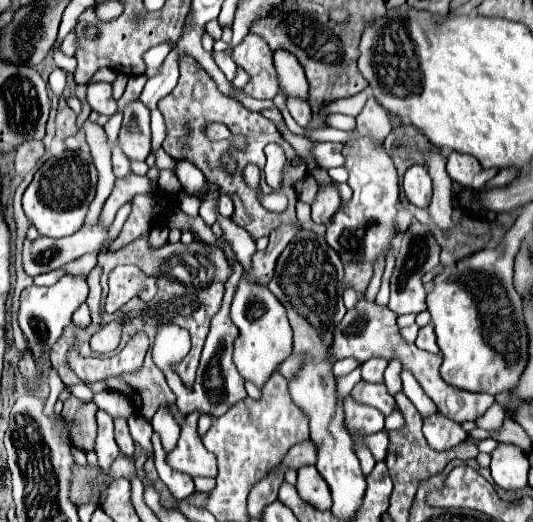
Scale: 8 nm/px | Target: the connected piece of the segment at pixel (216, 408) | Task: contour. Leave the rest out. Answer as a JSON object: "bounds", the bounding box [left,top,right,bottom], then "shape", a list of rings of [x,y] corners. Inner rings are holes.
{"bounds":[174,260,248,418],"shape":[[[230,260],[228,264],[232,268],[232,276],[226,280],[226,292],[224,292],[222,306],[216,312],[216,316],[212,318],[210,334],[208,334],[204,350],[202,350],[202,358],[200,358],[200,366],[198,366],[198,372],[196,372],[194,386],[186,388],[186,392],[174,392],[176,394],[176,406],[180,408],[182,414],[190,414],[190,412],[198,410],[202,414],[212,414],[214,418],[218,418],[232,404],[236,404],[236,402],[240,402],[240,400],[244,400],[248,396],[246,388],[244,388],[244,378],[240,376],[238,368],[232,362],[232,346],[234,346],[234,340],[238,338],[238,328],[232,324],[230,314],[228,314],[236,284],[238,284],[238,280],[242,276],[242,266],[236,260]]]}

